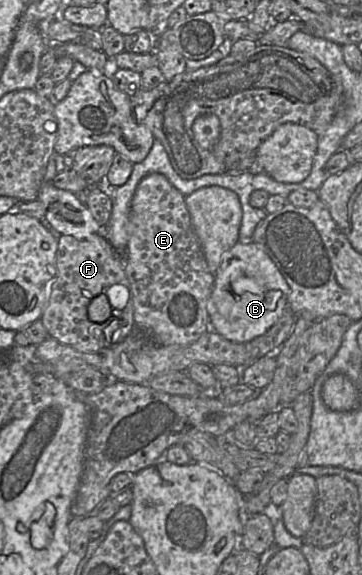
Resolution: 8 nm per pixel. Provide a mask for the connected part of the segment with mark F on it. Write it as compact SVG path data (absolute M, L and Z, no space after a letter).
M95 233L86 239L78 240L70 235L61 235L58 239L56 276L50 285L47 303L40 317L48 334L59 342L85 353L98 352L102 348L122 342L135 329L130 299L123 310L112 308L112 318L104 324L92 322L87 311L92 299L106 294L108 288L114 284L129 286L124 259L106 237Z

